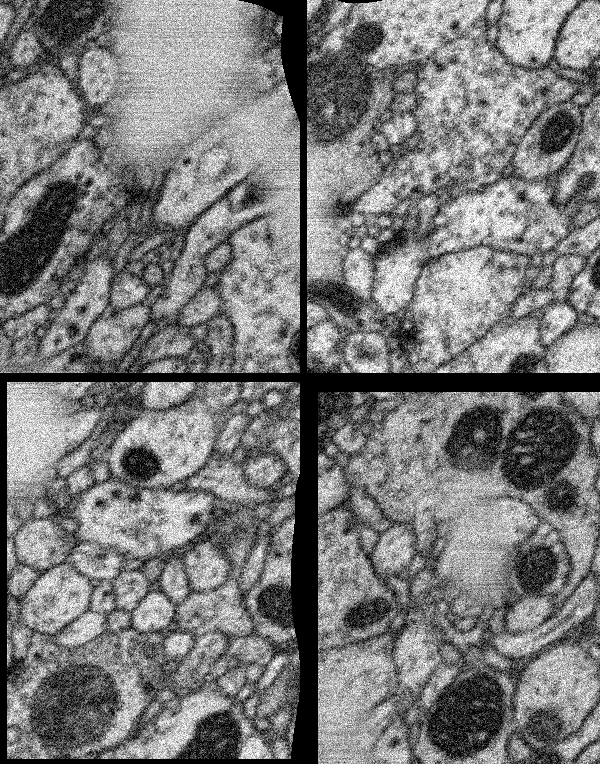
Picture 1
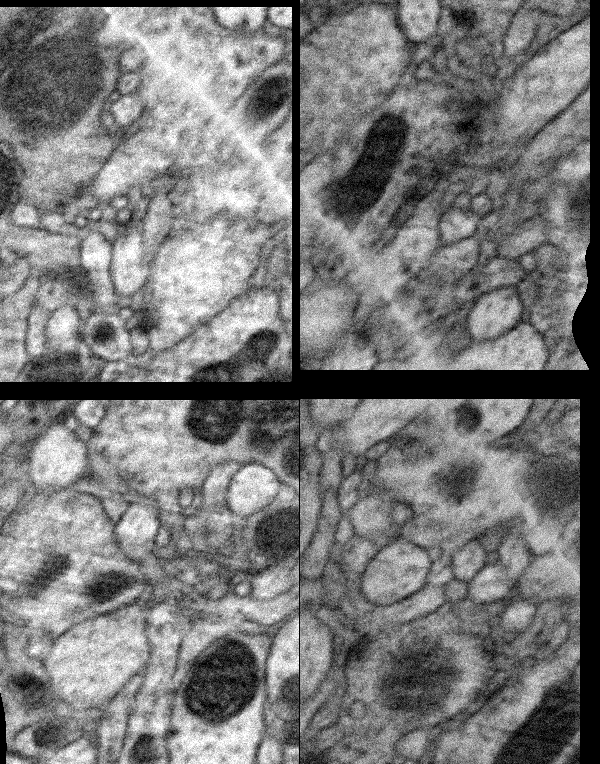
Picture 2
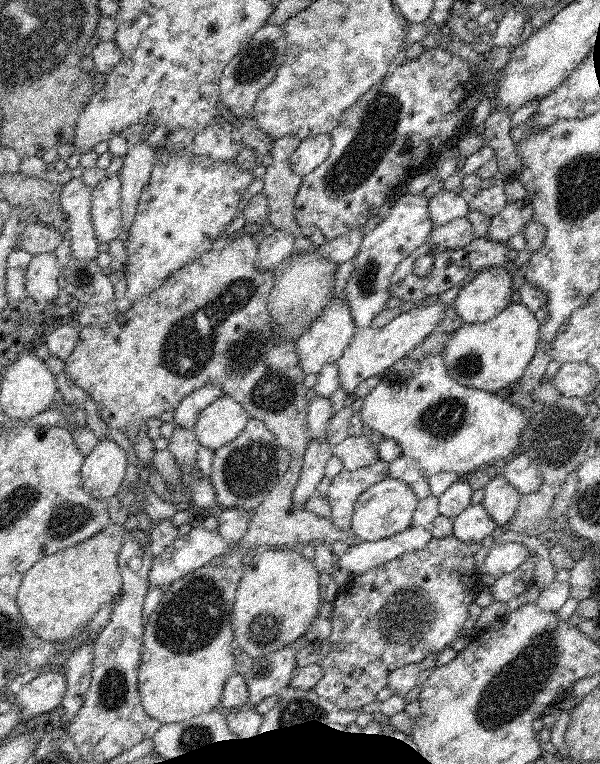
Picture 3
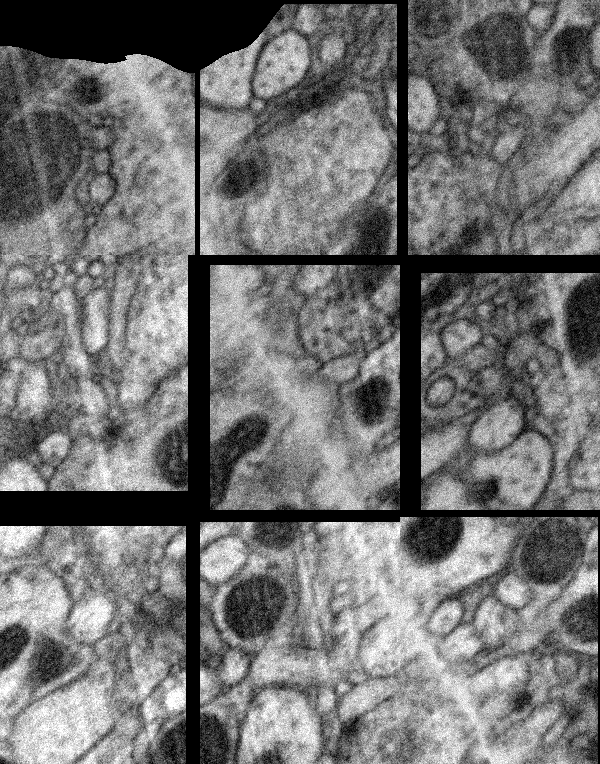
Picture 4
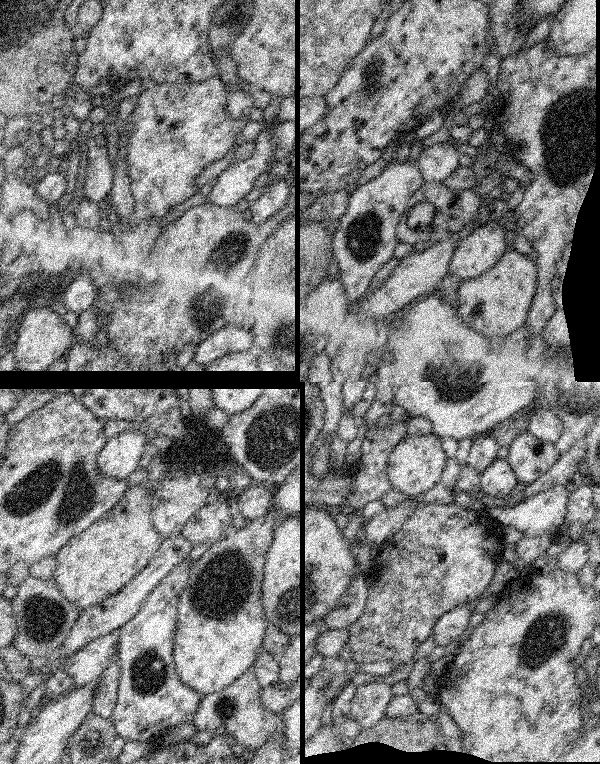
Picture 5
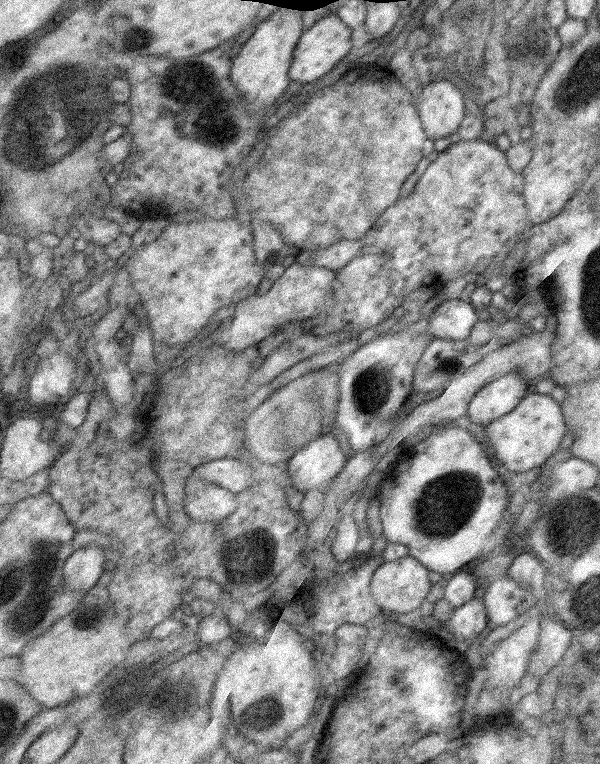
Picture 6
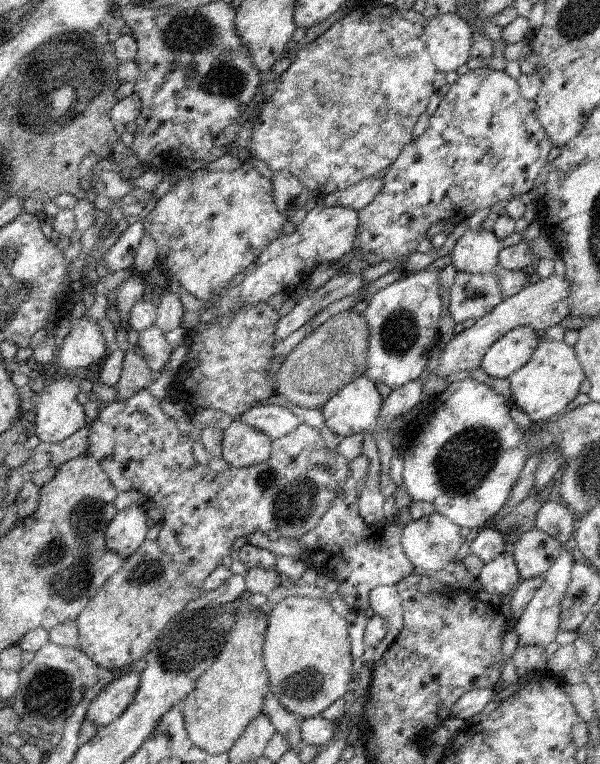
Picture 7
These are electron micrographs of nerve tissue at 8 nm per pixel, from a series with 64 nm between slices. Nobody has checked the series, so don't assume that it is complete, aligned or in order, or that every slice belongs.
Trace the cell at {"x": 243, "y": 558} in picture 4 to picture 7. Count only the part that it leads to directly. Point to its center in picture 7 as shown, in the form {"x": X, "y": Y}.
{"x": 245, "y": 446}

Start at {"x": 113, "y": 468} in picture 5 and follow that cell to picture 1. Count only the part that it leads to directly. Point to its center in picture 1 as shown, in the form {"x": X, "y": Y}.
{"x": 396, "y": 550}

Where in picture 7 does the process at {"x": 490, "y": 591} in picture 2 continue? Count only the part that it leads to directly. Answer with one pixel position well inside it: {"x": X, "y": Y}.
{"x": 500, "y": 576}

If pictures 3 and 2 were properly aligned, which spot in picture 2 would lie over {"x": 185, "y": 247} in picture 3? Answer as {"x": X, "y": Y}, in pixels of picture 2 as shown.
{"x": 206, "y": 302}

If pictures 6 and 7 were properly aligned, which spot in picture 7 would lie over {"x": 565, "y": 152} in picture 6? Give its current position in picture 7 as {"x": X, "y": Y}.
{"x": 577, "y": 74}

